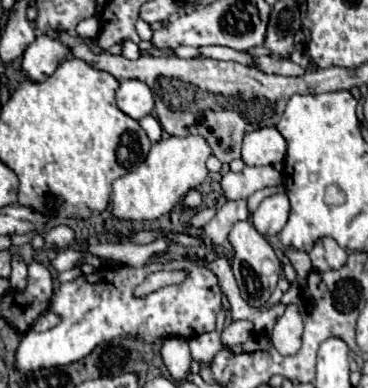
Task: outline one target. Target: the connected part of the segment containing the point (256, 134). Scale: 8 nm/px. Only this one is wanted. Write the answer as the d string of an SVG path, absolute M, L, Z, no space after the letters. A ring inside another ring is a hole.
M276 127L250 131L242 143L242 161L246 165L274 165L286 155L286 141Z

